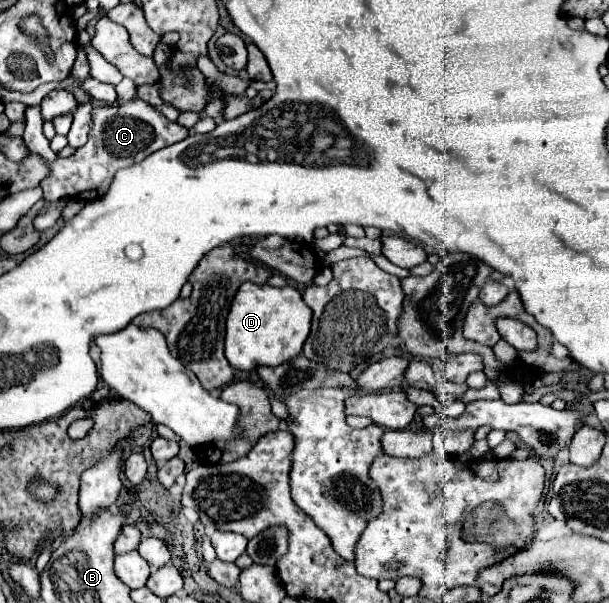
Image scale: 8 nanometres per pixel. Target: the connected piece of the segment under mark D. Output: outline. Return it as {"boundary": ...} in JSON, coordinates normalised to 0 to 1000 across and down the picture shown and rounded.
{"boundary":[[[399,469],[373,522],[369,592],[379,609],[392,615],[412,615],[429,605],[461,605],[498,582],[498,569],[511,546],[511,526],[511,512],[484,476]]]}

